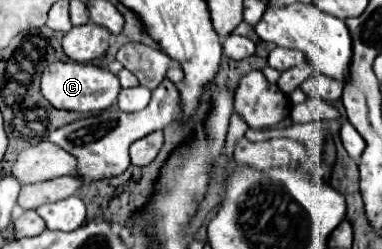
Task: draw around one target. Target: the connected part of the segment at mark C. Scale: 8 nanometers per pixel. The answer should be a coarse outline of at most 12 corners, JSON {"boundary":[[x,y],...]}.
{"boundary":[[53,61],[41,93],[57,109],[105,111],[117,75],[93,63]]}

